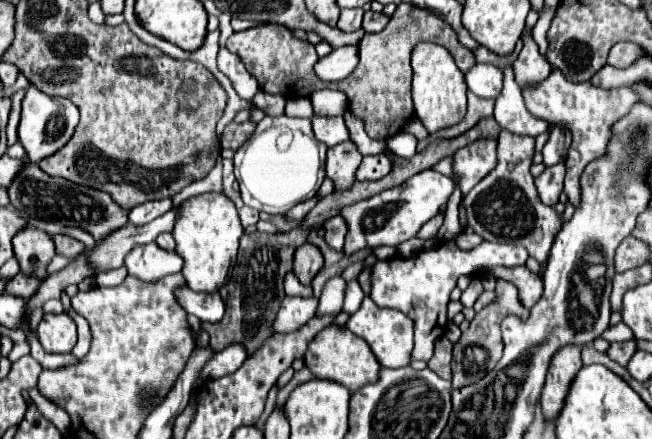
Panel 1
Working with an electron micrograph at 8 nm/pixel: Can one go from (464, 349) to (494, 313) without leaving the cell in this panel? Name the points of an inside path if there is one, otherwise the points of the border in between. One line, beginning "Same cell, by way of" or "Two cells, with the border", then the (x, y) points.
Same cell, by way of (479, 333)

